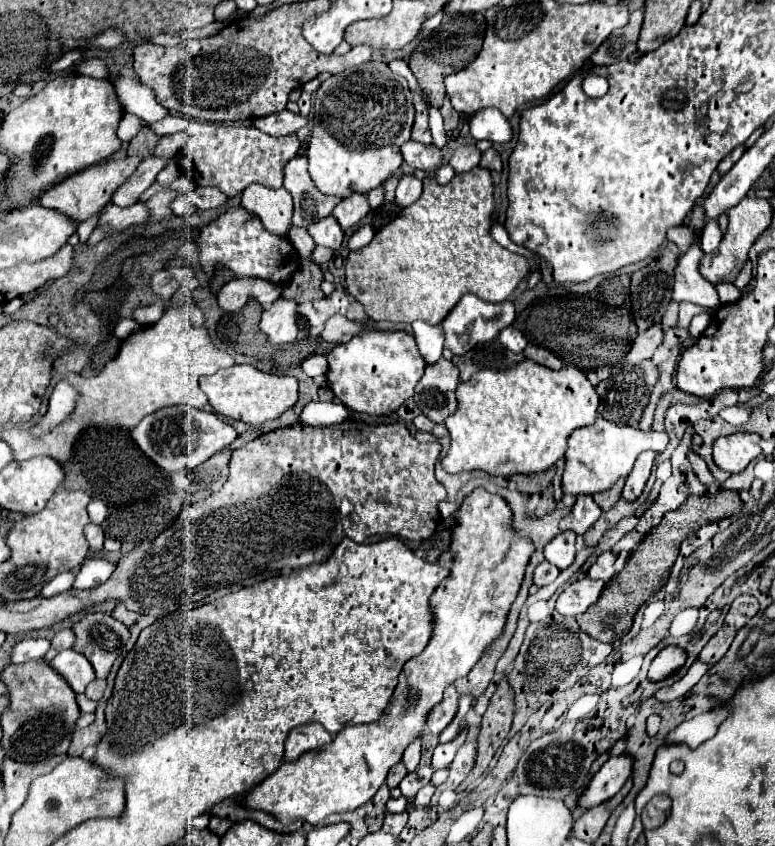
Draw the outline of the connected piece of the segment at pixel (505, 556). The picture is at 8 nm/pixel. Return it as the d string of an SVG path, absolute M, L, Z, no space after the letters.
M481 486L463 498L453 518L455 518L455 524L451 526L451 544L449 544L453 566L451 566L451 574L445 578L445 582L439 584L439 588L431 596L431 612L433 612L431 640L427 648L417 658L409 660L405 668L401 670L399 684L383 716L373 724L343 728L331 744L325 744L325 748L317 752L305 752L295 762L283 762L271 776L267 776L259 786L255 786L251 794L243 800L247 808L265 810L273 814L277 820L281 820L283 824L289 824L293 820L305 820L315 826L315 824L321 824L329 814L353 812L361 808L361 804L367 804L377 794L377 788L381 788L381 784L385 782L387 772L397 762L401 762L405 748L421 736L425 728L425 720L429 712L443 698L445 688L451 686L455 680L467 676L473 664L477 664L477 660L481 660L481 656L487 652L489 644L501 638L509 608L513 600L517 598L517 592L525 576L525 568L529 564L531 554L535 552L533 542L527 536L517 534L517 530L513 528L511 524L513 516L511 516L511 508L507 500L487 492Z

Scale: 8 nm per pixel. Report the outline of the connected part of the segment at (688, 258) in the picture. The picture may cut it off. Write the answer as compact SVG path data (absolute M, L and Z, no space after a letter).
M695 244L691 246L677 262L675 268L675 286L673 286L673 300L677 302L693 302L703 306L705 310L715 310L719 302L719 294L713 284L709 284L701 274L697 272L699 260L703 256L703 250Z

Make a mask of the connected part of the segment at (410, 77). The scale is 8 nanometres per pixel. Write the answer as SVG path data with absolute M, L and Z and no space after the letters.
M392 60L388 65L392 72L395 72L395 74L401 74L401 76L405 76L405 78L407 78L407 82L409 82L409 88L411 88L411 92L413 92L413 94L419 94L423 100L427 98L427 96L421 92L421 88L419 88L419 82L417 82L415 74L411 72L411 68L407 66L407 62L404 60Z

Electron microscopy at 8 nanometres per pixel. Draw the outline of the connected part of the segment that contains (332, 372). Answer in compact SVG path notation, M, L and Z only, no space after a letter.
M363 326L349 342L335 346L329 354L327 380L335 396L355 412L381 416L397 410L413 396L417 382L425 372L425 360L415 340L407 332L391 332Z

